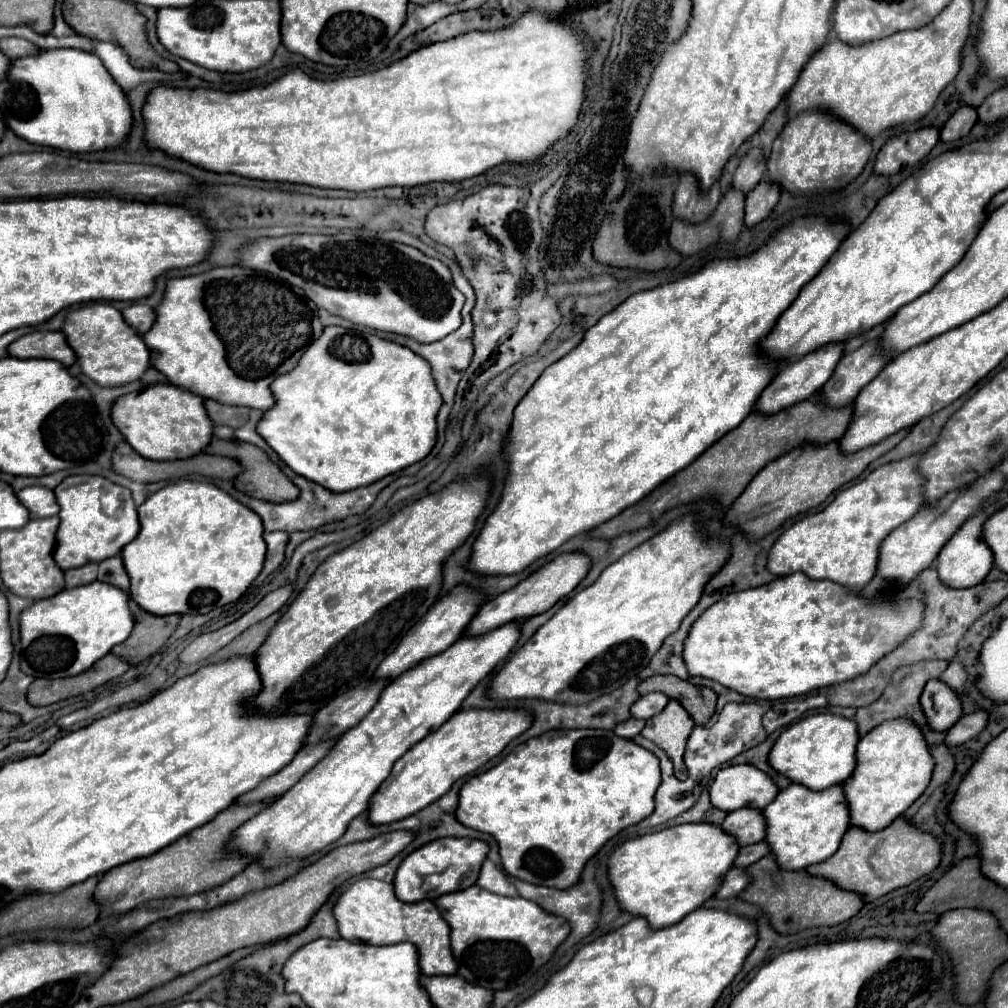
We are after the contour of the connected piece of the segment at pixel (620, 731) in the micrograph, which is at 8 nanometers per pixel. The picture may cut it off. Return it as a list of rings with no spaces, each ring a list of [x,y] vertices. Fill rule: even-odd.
[[[628,719],[628,721],[620,723],[620,725],[616,725],[614,733],[616,733],[618,737],[632,739],[632,737],[636,737],[642,729],[644,729],[644,721],[640,721],[640,719]]]

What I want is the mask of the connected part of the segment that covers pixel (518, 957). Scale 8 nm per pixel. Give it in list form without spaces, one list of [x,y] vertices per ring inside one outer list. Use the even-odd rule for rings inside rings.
[[[478,885],[448,893],[436,899],[438,911],[448,921],[452,933],[452,953],[458,963],[458,975],[468,983],[500,991],[514,987],[552,959],[556,947],[568,937],[570,923],[552,915],[524,897],[504,897]]]

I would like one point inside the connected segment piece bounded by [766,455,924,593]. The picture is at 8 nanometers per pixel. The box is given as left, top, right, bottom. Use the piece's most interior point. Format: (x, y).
(841, 543)

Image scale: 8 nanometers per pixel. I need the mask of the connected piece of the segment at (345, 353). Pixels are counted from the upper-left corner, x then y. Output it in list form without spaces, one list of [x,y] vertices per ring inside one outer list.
[[[324,327],[322,335],[312,345],[306,347],[304,355],[300,357],[300,363],[290,373],[284,373],[272,381],[272,395],[274,395],[276,403],[272,409],[264,411],[264,415],[256,427],[258,435],[278,453],[278,457],[294,473],[304,475],[306,479],[312,479],[312,481],[320,483],[322,487],[328,487],[330,491],[350,491],[356,487],[376,483],[378,479],[382,479],[390,473],[396,473],[398,469],[404,469],[416,461],[422,461],[432,451],[432,447],[436,443],[436,415],[438,415],[438,409],[442,407],[442,399],[440,399],[440,393],[436,391],[428,363],[424,363],[424,359],[420,359],[416,353],[408,351],[406,347],[396,345],[386,339],[380,339],[378,335],[368,335],[368,341],[366,341],[356,331],[350,331],[344,327]]]

